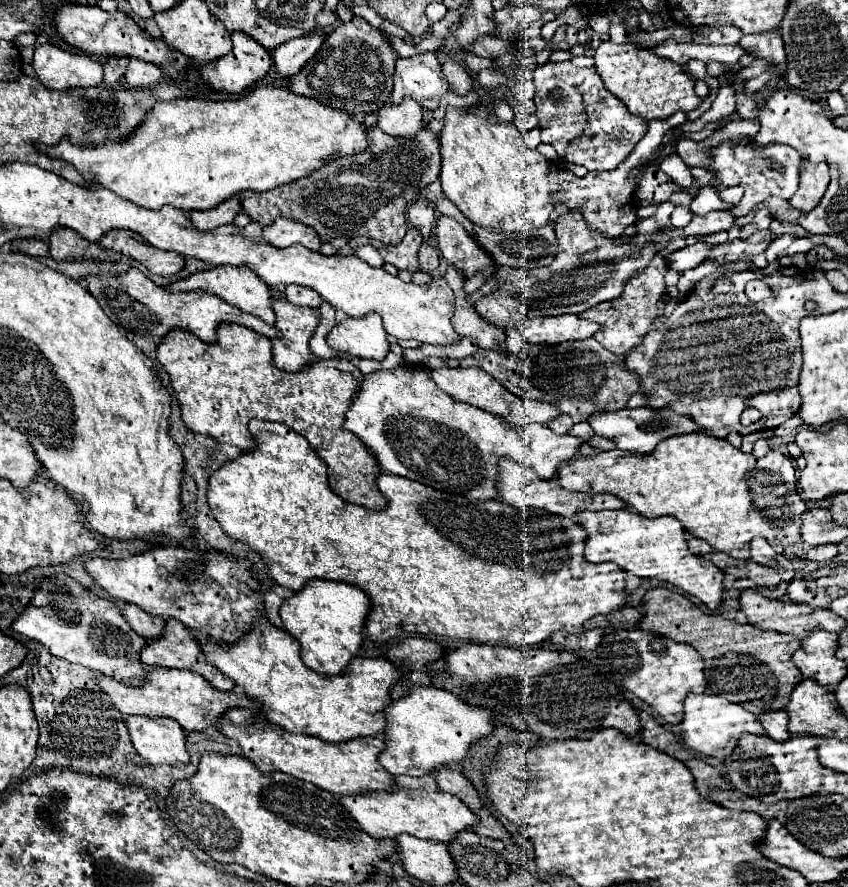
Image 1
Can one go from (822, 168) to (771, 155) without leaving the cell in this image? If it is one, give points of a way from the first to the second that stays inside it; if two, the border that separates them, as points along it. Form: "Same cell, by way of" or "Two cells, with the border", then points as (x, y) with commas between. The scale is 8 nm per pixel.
Two cells, with the border (789, 201), (789, 199), (792, 198), (792, 196), (798, 191), (800, 183), (800, 166), (803, 159)

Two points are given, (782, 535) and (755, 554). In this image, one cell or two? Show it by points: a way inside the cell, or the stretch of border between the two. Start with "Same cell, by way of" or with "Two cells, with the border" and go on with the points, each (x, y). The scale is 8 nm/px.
Two cells, with the border (750, 559), (750, 542), (755, 537), (765, 538), (771, 544), (771, 547), (773, 547), (773, 549), (778, 554), (781, 554), (783, 557)

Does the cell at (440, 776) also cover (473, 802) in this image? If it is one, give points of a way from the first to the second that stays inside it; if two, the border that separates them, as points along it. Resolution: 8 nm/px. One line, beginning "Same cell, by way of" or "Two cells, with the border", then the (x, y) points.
Same cell, by way of (453, 778)

